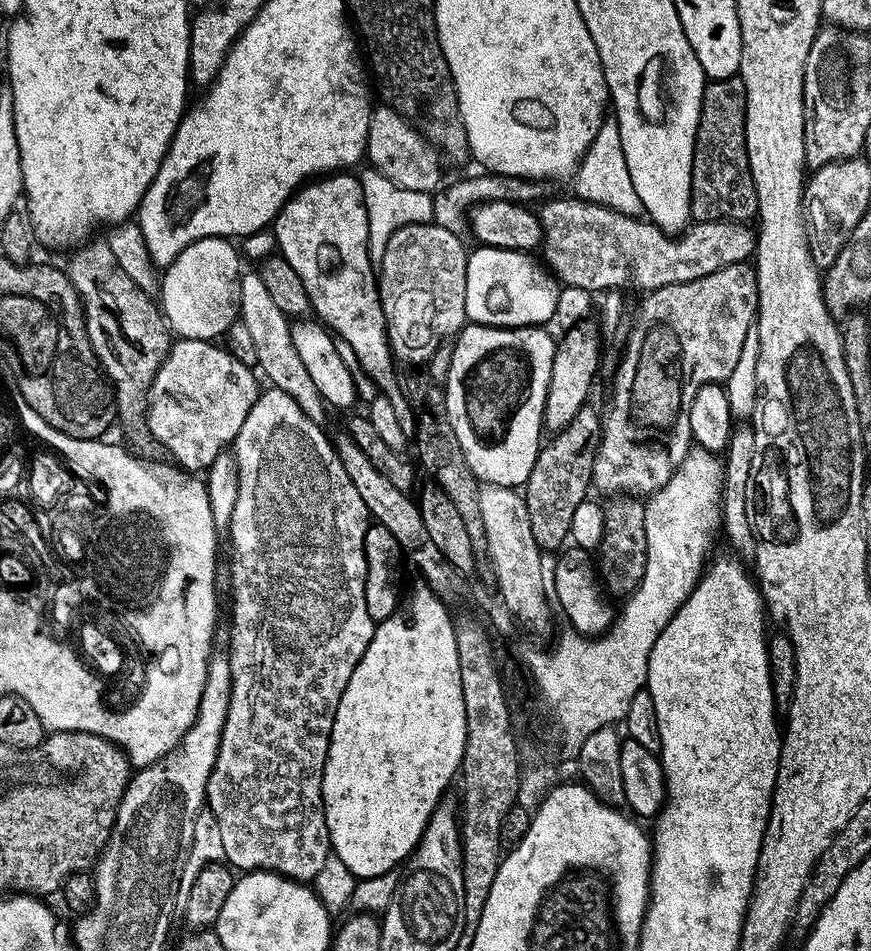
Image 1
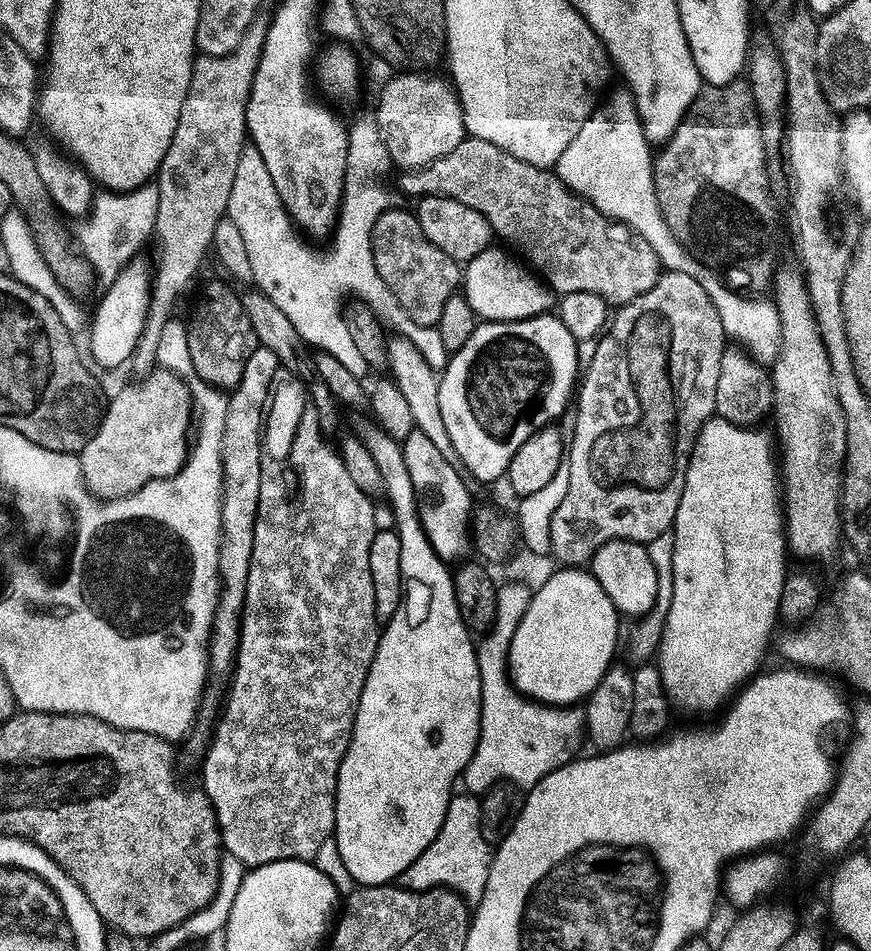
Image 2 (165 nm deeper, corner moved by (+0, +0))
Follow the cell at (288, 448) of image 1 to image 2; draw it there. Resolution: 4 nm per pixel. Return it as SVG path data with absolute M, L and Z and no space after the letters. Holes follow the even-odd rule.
M300 379L286 380L275 385L264 417L264 430L260 437L262 450L262 486L258 490L258 512L254 522L254 550L250 558L250 572L246 578L244 611L240 613L240 644L236 648L236 662L230 673L232 689L228 692L228 705L223 705L215 721L216 733L207 741L204 756L204 781L202 787L216 812L220 823L222 848L227 855L238 858L245 866L259 866L279 860L315 861L318 846L333 835L336 827L336 783L342 758L354 730L362 686L378 650L382 625L374 614L374 581L370 579L370 542L378 530L373 501L354 486L346 472L339 451L327 444L321 432L318 414L311 400L309 385Z

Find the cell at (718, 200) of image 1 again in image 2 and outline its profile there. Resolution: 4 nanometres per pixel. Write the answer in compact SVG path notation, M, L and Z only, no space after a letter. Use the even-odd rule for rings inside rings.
M737 78L728 84L709 84L701 87L678 130L655 153L652 181L660 207L660 217L689 252L699 254L705 268L723 274L729 288L741 294L764 294L773 287L778 271L776 255L780 240L776 231L780 220L768 185L768 164L764 161L764 124L756 108L752 85Z

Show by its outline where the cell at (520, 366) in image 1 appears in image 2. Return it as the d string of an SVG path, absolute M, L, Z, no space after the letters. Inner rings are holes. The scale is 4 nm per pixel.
M545 314L529 320L477 323L474 334L470 334L470 342L449 355L448 365L438 376L438 406L442 409L442 422L446 422L446 434L460 456L460 464L468 467L476 479L496 480L499 476L501 479L518 446L538 429L561 419L570 407L582 368L576 348L578 342L570 330L562 326L559 315Z

